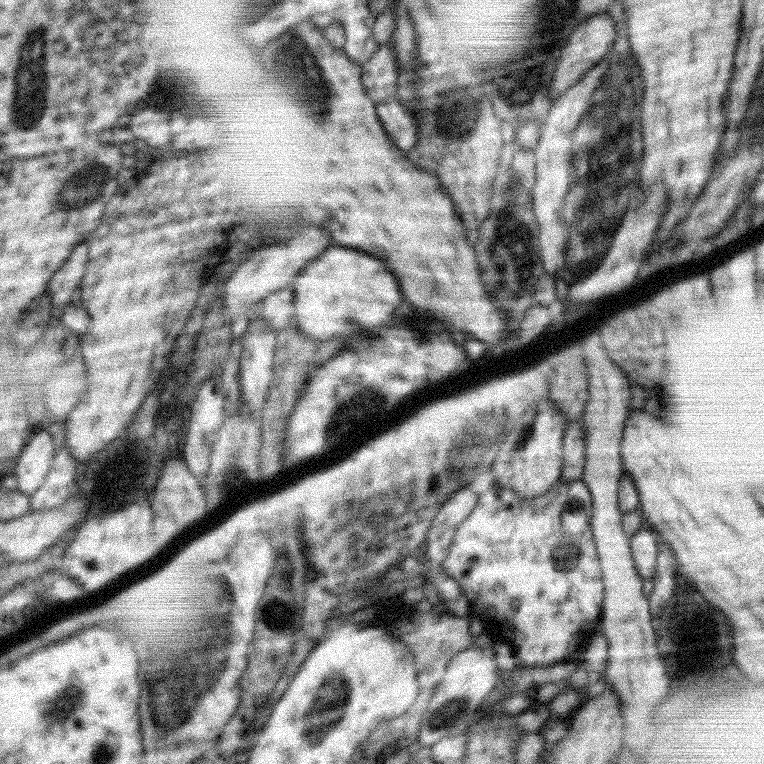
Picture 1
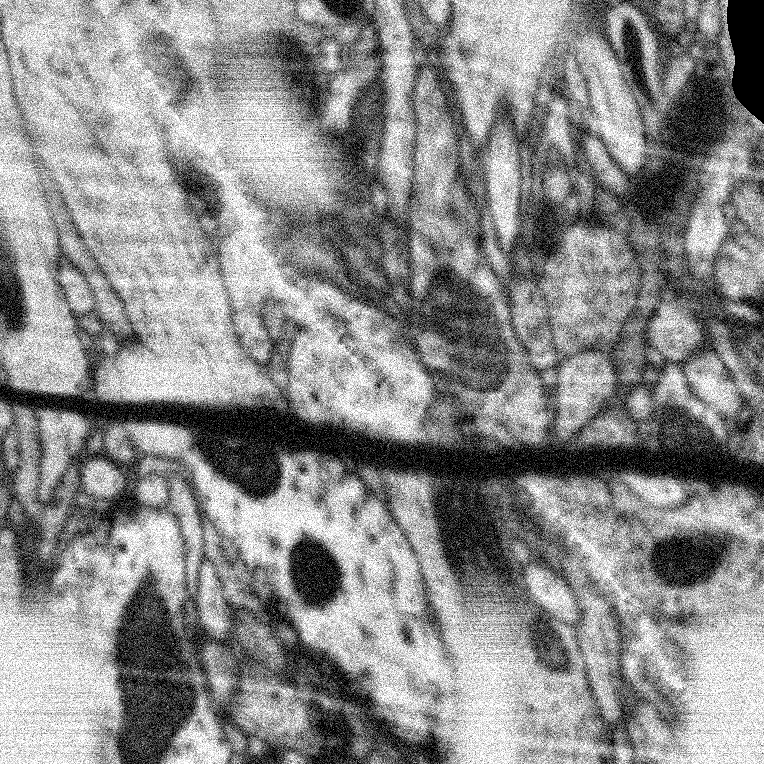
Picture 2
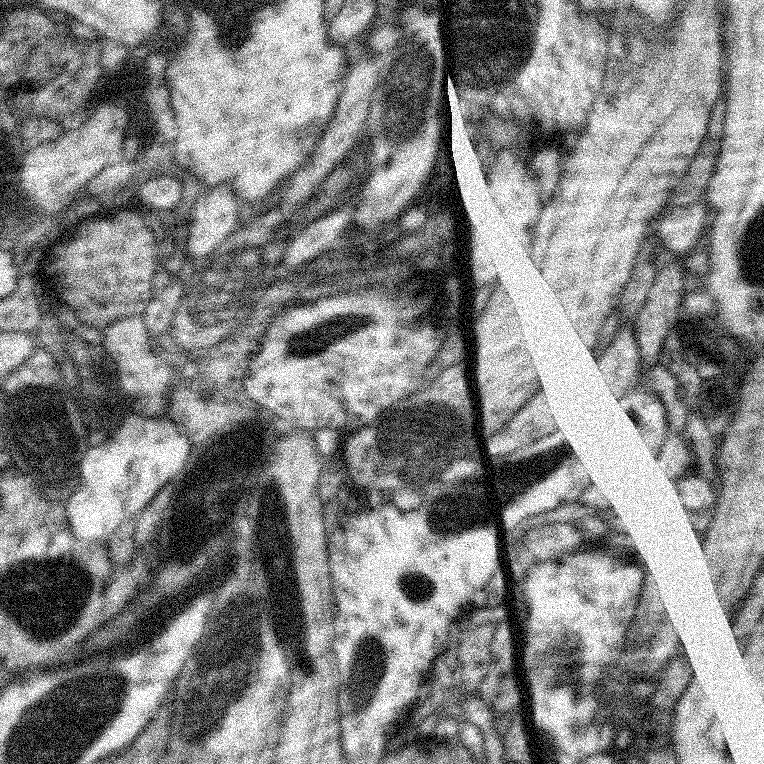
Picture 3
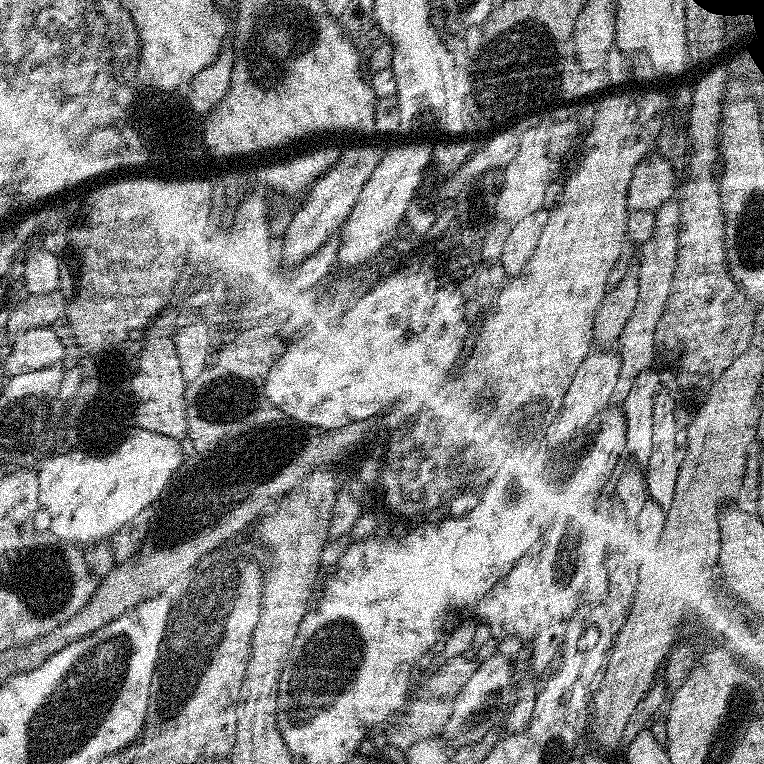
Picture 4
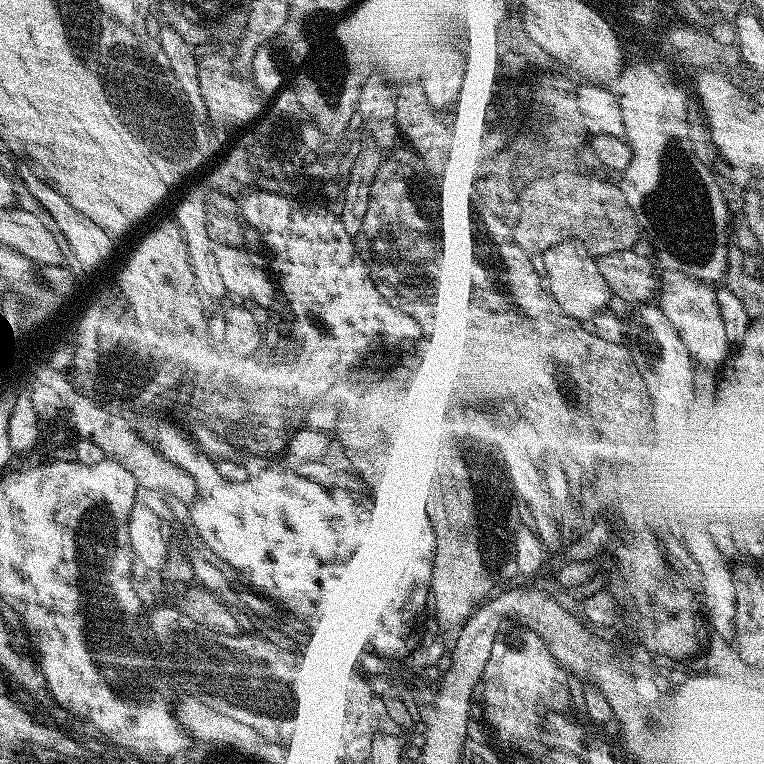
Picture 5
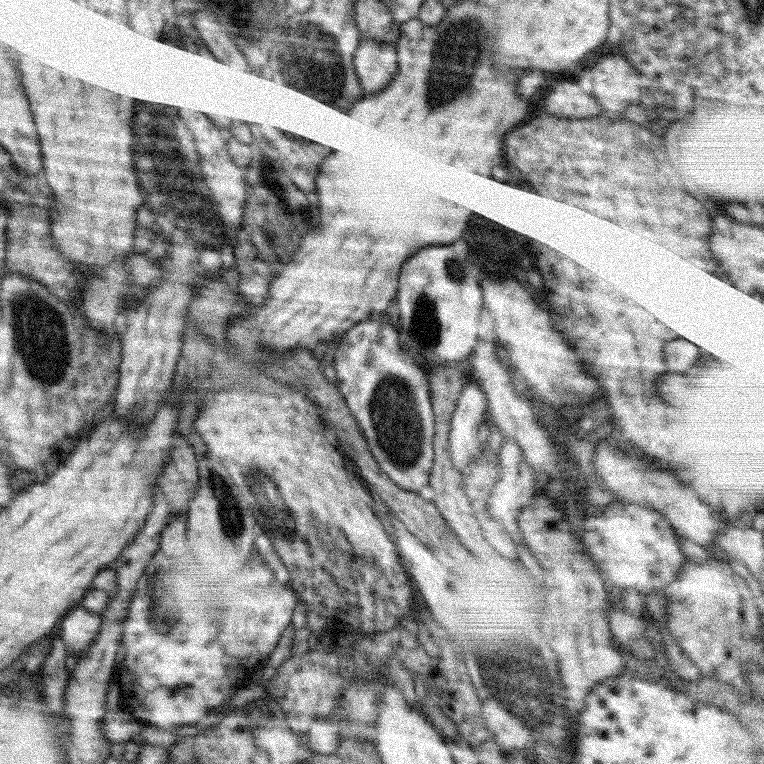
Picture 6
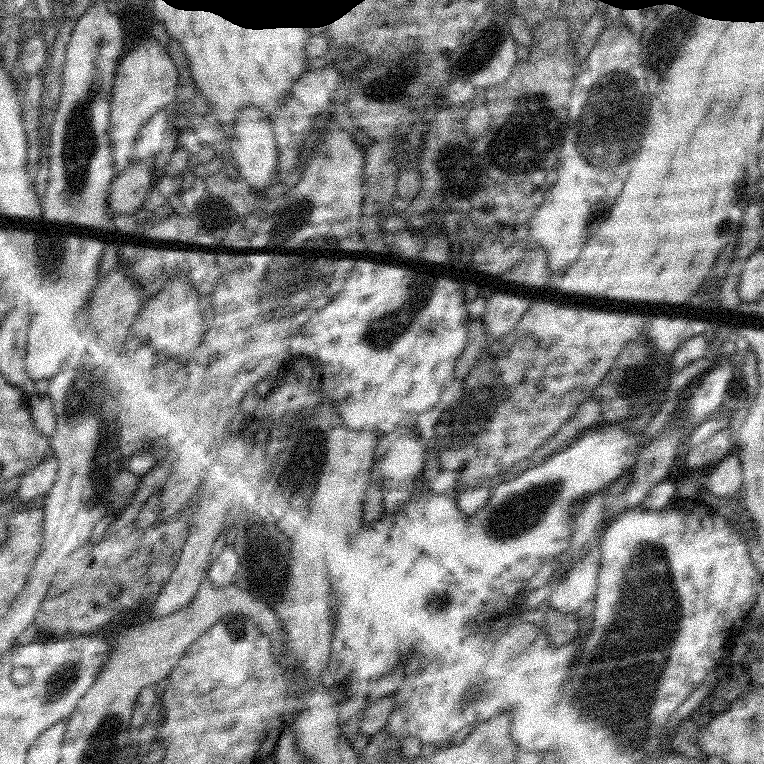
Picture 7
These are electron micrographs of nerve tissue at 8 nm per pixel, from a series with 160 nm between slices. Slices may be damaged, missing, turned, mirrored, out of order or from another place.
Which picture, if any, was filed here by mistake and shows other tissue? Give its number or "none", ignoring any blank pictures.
none

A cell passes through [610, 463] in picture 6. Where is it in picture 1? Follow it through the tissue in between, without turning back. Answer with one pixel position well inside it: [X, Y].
[22, 539]

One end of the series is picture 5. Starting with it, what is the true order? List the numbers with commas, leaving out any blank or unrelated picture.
5, 7, 2, 3, 4, 1, 6

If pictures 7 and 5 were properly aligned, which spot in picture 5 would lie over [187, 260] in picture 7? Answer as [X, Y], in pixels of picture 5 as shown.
[556, 245]

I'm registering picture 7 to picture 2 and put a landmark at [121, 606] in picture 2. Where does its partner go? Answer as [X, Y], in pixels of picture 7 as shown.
[669, 601]

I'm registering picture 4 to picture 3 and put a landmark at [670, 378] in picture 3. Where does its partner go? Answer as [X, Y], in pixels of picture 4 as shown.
[653, 374]

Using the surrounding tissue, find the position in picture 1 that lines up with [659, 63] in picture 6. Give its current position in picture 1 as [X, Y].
[125, 101]

